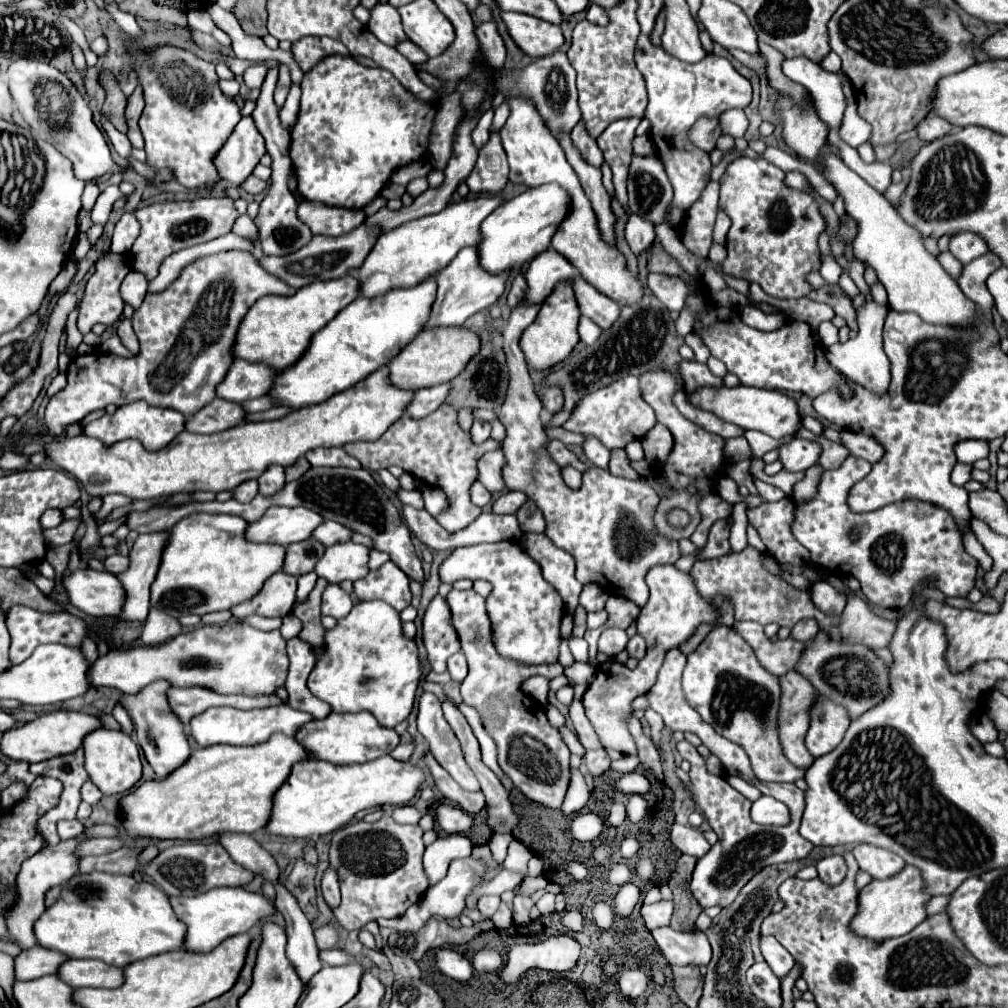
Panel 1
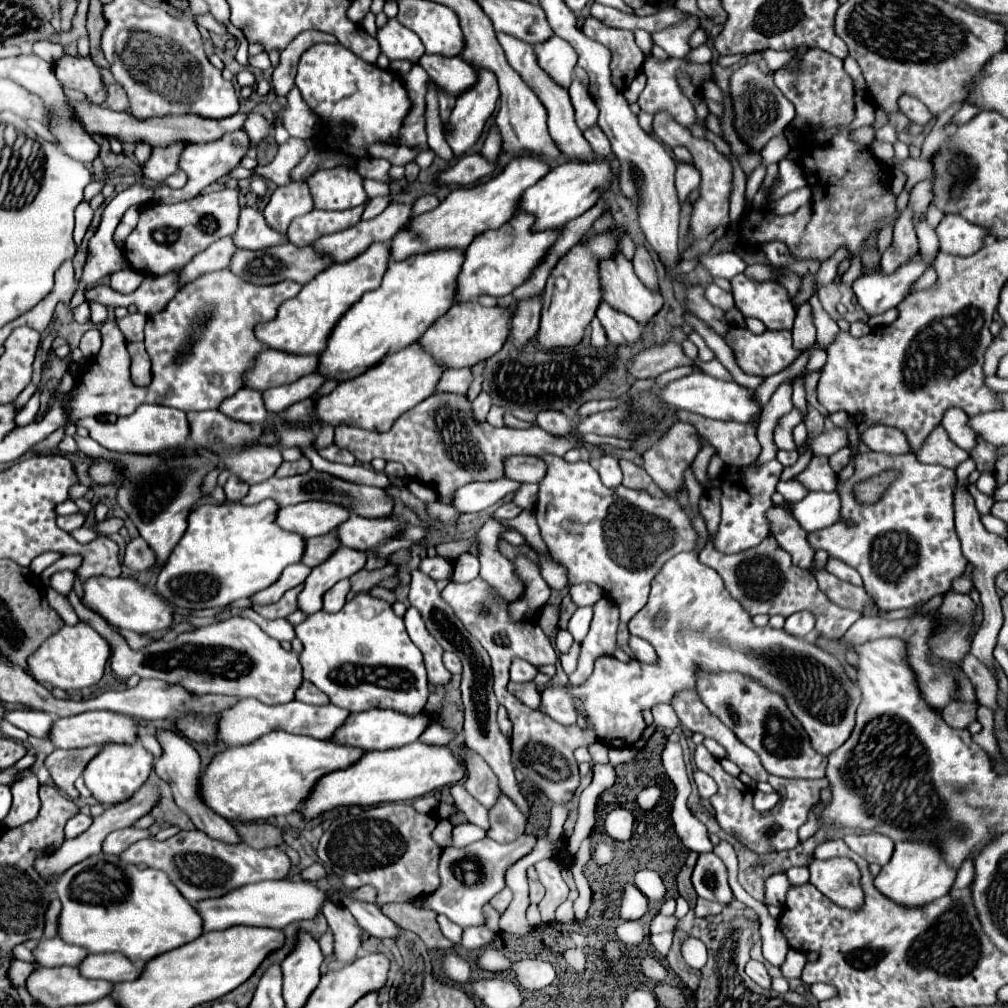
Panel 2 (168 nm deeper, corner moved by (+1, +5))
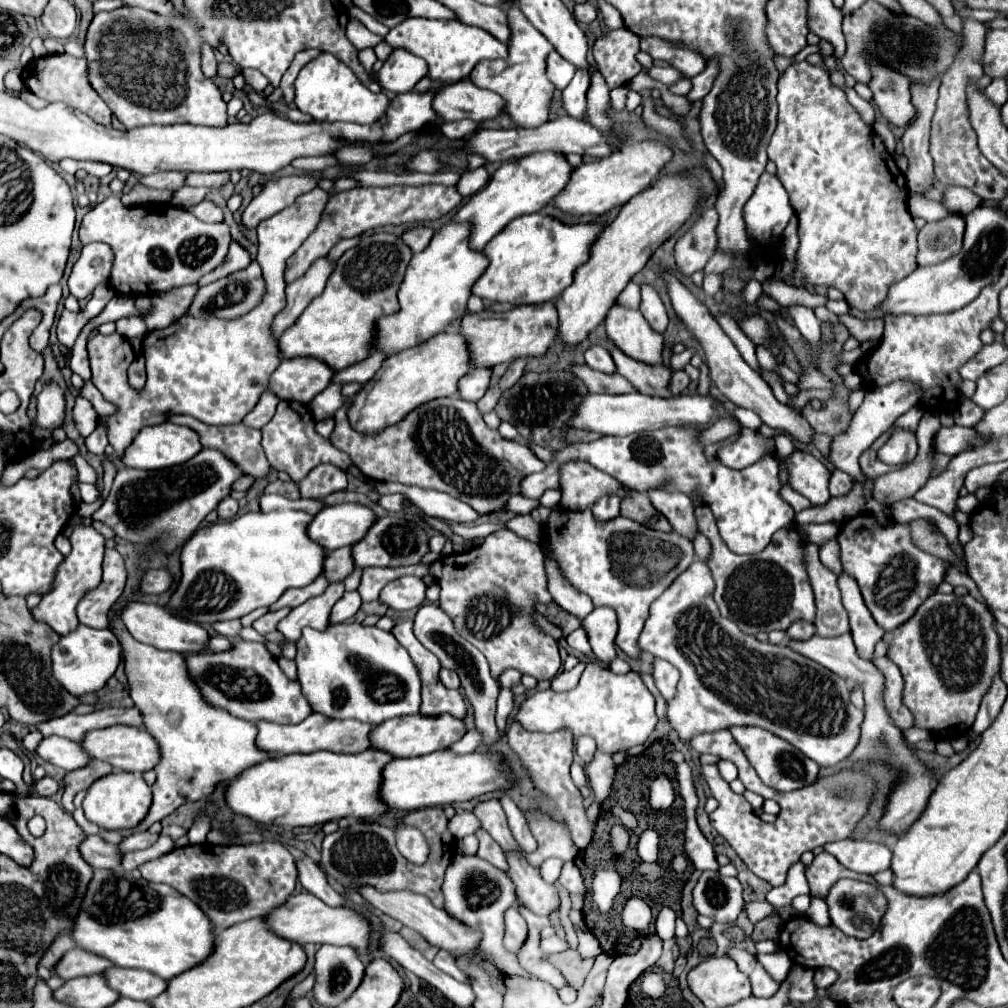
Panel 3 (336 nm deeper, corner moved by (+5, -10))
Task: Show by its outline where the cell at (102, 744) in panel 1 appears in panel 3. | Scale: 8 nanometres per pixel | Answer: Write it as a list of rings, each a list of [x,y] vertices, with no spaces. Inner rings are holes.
[[[113,772],[109,776],[103,776],[103,780],[97,780],[89,788],[83,800],[85,818],[97,824],[101,830],[135,828],[147,816],[149,806],[151,806],[151,786],[147,786],[143,776],[135,772]]]

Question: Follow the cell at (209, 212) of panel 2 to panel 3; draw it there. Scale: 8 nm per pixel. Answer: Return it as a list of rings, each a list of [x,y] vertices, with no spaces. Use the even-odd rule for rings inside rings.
[[[109,196],[83,216],[79,240],[83,246],[91,242],[105,242],[111,246],[115,260],[109,284],[115,294],[151,296],[195,284],[203,274],[215,270],[227,256],[231,236],[225,222],[207,224],[197,220],[189,210],[177,206],[145,204],[127,208],[117,196]]]

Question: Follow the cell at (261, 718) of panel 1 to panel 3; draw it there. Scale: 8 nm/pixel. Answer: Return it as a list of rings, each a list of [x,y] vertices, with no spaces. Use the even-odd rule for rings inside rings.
[[[311,714],[297,726],[283,726],[283,724],[273,724],[273,722],[261,720],[261,722],[257,722],[257,728],[259,728],[257,746],[271,754],[293,754],[293,752],[309,754],[315,750],[359,754],[359,752],[371,748],[369,734],[373,730],[373,724],[363,724],[359,720],[333,720],[333,718],[327,718],[321,714]]]

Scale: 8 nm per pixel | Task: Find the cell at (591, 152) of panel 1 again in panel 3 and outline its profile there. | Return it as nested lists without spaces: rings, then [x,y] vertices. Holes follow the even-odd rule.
[[[579,68],[569,82],[569,86],[563,90],[563,108],[569,112],[569,116],[583,120],[585,118],[585,106],[587,106],[587,90],[591,86],[593,68]]]

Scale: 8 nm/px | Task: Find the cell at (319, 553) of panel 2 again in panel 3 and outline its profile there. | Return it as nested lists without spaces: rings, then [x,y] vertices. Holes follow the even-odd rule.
[[[339,548],[327,552],[325,558],[325,576],[329,582],[343,582],[355,570],[355,562],[351,556],[351,548]]]

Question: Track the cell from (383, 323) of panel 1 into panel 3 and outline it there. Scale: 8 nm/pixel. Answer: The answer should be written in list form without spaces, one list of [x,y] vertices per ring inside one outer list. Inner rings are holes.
[[[449,222],[439,232],[435,232],[433,240],[423,252],[413,256],[405,272],[405,280],[399,288],[401,310],[393,316],[383,316],[379,320],[379,326],[377,326],[379,350],[395,354],[405,348],[417,346],[423,340],[439,332],[445,332],[451,320],[465,314],[471,288],[489,264],[487,256],[483,256],[481,250],[473,250],[469,246],[469,234],[471,234],[469,224]]]

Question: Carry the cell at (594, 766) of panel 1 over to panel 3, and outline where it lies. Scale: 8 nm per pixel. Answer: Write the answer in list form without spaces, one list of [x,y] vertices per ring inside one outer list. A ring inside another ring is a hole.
[[[579,736],[577,744],[575,744],[575,750],[583,758],[583,762],[589,764],[593,754],[595,754],[595,750],[597,750],[597,746],[595,746],[595,740],[591,736]]]

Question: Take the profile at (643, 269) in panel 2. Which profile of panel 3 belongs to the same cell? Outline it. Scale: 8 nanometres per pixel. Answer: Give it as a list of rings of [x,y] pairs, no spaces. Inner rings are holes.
[[[647,284],[641,286],[641,314],[645,316],[645,320],[649,322],[649,326],[655,332],[659,332],[659,334],[665,332],[667,322],[669,322],[667,310],[665,310],[661,298],[657,296],[657,292]]]

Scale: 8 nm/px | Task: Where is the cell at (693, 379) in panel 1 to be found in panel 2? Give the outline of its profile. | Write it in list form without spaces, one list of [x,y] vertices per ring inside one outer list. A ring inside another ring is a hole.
[[[657,345],[657,349],[645,349],[645,353],[639,353],[633,359],[633,369],[629,369],[629,373],[637,379],[651,379],[679,365],[695,367],[679,345]]]

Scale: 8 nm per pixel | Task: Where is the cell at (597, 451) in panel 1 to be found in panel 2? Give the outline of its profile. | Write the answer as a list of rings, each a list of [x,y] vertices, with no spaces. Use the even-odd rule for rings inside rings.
[[[603,455],[599,459],[599,467],[597,467],[599,475],[601,475],[601,481],[609,487],[613,485],[621,485],[621,469],[619,469],[619,463],[617,459],[609,457],[609,455]]]

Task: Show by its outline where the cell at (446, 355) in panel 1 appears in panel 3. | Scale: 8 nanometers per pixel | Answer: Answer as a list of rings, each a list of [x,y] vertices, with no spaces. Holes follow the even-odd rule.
[[[553,302],[545,304],[527,304],[527,306],[515,306],[509,312],[479,312],[479,314],[467,314],[463,318],[463,324],[459,332],[467,338],[467,348],[471,354],[473,366],[485,366],[493,368],[501,362],[513,362],[517,358],[529,358],[529,356],[543,356],[551,344],[559,338],[559,316]]]

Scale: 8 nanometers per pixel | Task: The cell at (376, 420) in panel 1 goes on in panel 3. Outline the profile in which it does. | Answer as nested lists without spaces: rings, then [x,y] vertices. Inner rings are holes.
[[[441,332],[421,342],[415,348],[407,348],[393,354],[377,370],[373,380],[353,398],[349,408],[349,422],[359,432],[379,432],[381,428],[401,422],[413,408],[433,398],[457,394],[457,382],[471,370],[467,340],[459,332]]]

